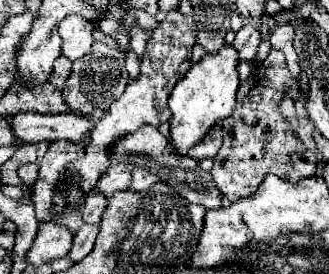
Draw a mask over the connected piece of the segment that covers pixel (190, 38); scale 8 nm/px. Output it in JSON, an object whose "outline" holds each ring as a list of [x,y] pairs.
{"outline":[[[165,17],[151,33],[151,37],[147,41],[147,47],[145,47],[145,55],[141,59],[139,77],[129,81],[125,93],[117,101],[113,101],[111,107],[107,111],[103,111],[103,115],[97,119],[97,123],[95,123],[95,127],[91,131],[91,139],[87,143],[87,147],[85,147],[87,149],[85,157],[67,167],[67,171],[79,171],[81,189],[85,193],[89,193],[95,187],[97,179],[109,167],[107,147],[117,137],[139,129],[143,123],[161,125],[161,123],[167,123],[171,119],[167,99],[169,99],[169,93],[175,87],[175,83],[189,71],[189,59],[191,59],[189,55],[191,55],[191,47],[195,45],[196,36],[197,27],[193,17],[183,17],[183,21]]]}

